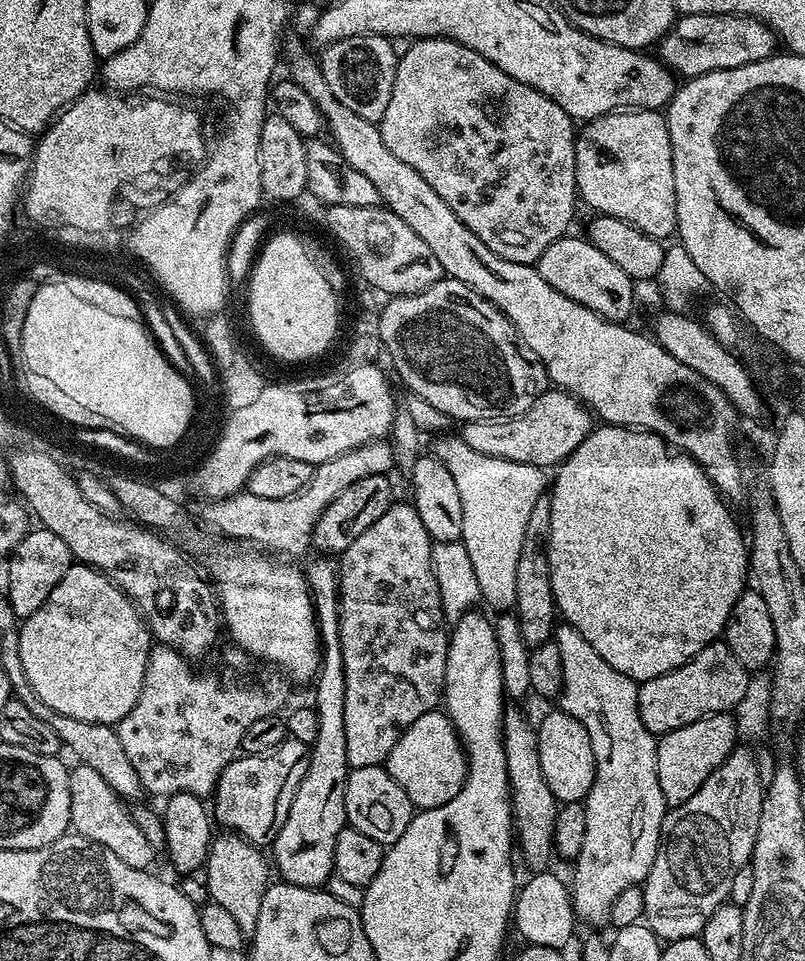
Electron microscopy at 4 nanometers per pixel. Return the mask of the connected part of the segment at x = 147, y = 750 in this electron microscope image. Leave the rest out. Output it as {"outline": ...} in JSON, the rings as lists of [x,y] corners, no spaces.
{"outline":[[[153,643],[138,702],[134,702],[130,714],[126,714],[126,718],[115,725],[122,747],[126,749],[126,755],[134,765],[138,778],[142,780],[145,793],[152,795],[153,792],[161,798],[179,792],[189,792],[201,798],[211,797],[222,770],[240,752],[240,743],[246,730],[250,730],[250,725],[258,722],[258,718],[277,715],[281,711],[280,707],[288,700],[288,677],[271,664],[248,655],[241,648],[228,646],[220,656],[216,676],[212,672],[192,673],[191,667],[193,665],[170,646]]]}

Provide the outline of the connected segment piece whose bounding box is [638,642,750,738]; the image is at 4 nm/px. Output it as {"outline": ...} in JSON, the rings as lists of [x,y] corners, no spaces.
{"outline":[[[707,644],[698,650],[698,654],[694,654],[692,660],[639,685],[638,714],[642,714],[642,726],[659,738],[665,732],[673,732],[707,716],[719,712],[731,713],[741,701],[749,677],[749,669],[744,668],[738,658],[734,658],[727,644]]]}

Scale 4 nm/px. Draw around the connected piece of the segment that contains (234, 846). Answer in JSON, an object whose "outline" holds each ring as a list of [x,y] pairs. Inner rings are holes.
{"outline":[[[225,831],[217,835],[208,847],[208,859],[204,861],[202,879],[208,885],[208,895],[211,903],[224,907],[234,922],[238,922],[238,930],[246,938],[251,938],[258,926],[258,909],[262,906],[262,894],[270,883],[270,860],[264,856],[259,847],[248,843],[242,836]],[[224,835],[224,836],[220,836]]]}

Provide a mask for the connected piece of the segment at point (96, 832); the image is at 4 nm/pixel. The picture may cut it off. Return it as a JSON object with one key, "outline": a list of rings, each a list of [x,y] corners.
{"outline":[[[77,763],[68,774],[70,782],[70,828],[77,836],[85,836],[98,846],[106,846],[110,854],[118,854],[122,862],[131,868],[151,869],[152,859],[158,852],[146,842],[146,837],[138,830],[129,805],[117,792],[98,774],[98,770],[90,770],[90,766]]]}

